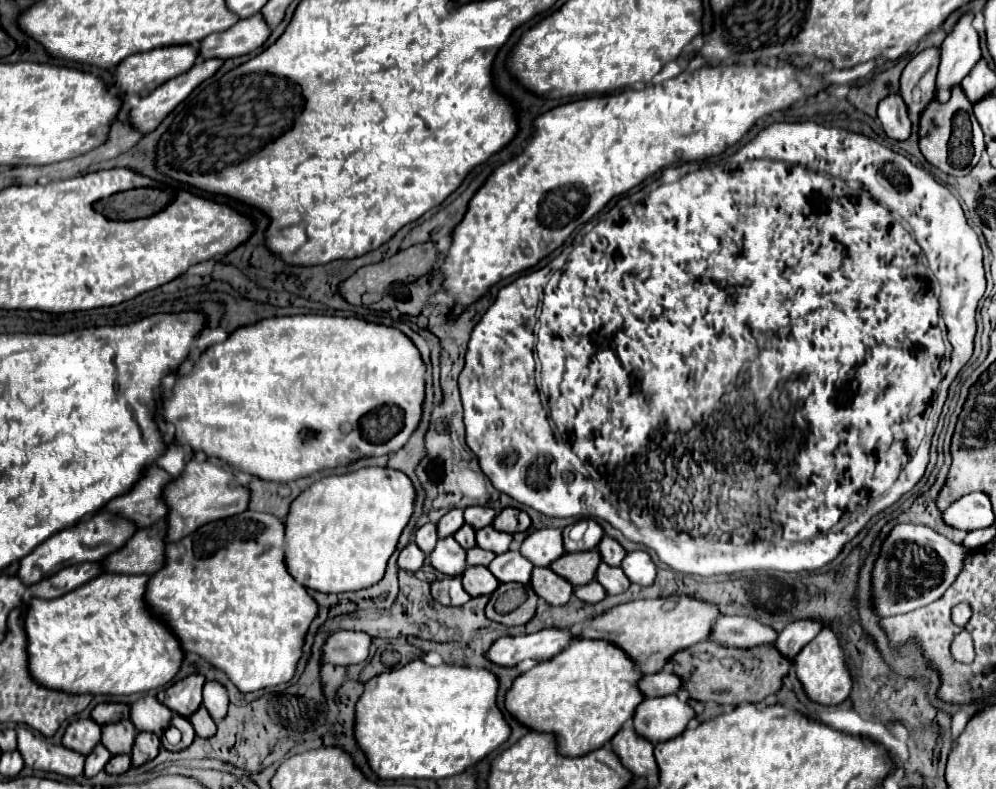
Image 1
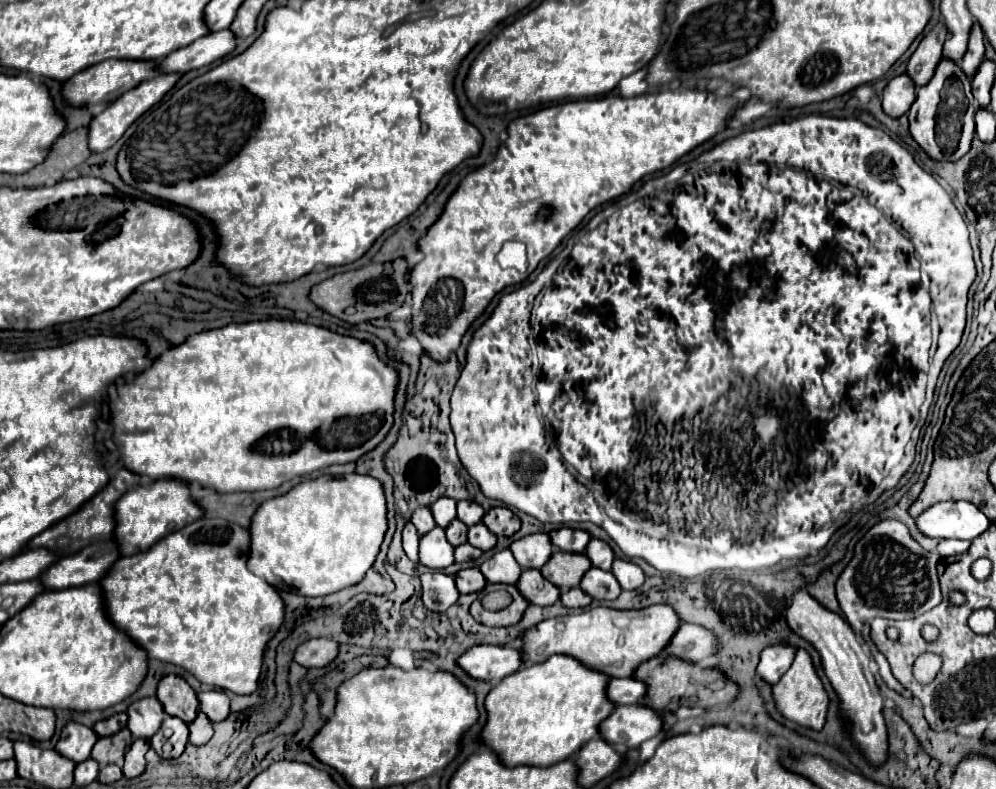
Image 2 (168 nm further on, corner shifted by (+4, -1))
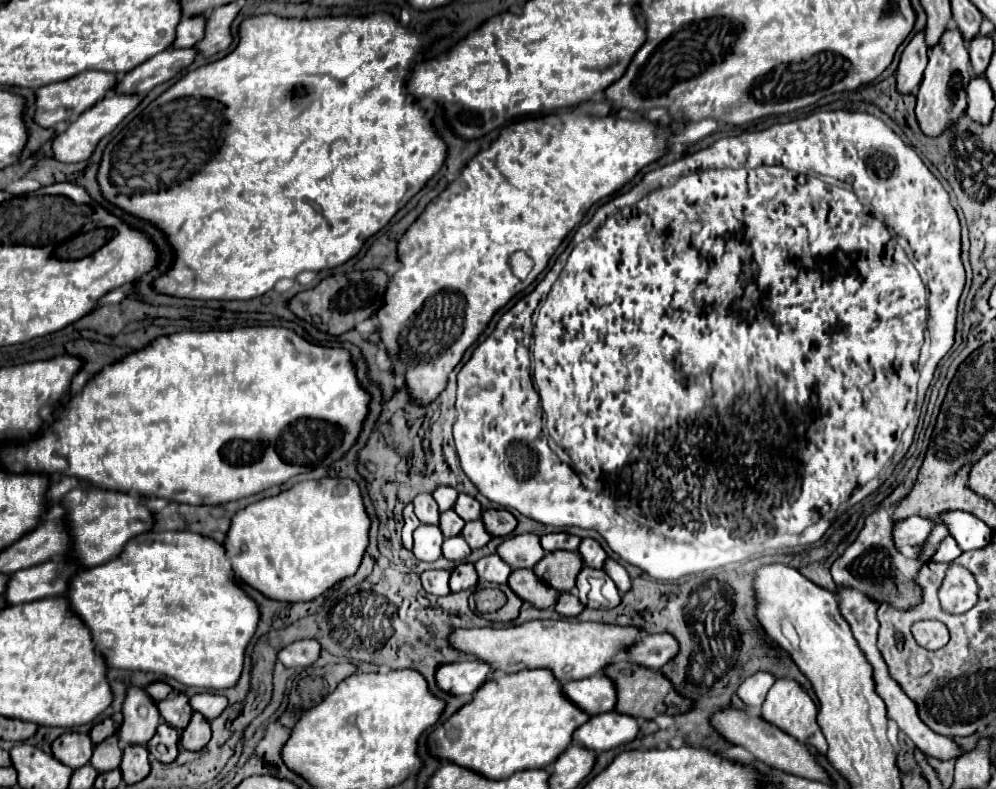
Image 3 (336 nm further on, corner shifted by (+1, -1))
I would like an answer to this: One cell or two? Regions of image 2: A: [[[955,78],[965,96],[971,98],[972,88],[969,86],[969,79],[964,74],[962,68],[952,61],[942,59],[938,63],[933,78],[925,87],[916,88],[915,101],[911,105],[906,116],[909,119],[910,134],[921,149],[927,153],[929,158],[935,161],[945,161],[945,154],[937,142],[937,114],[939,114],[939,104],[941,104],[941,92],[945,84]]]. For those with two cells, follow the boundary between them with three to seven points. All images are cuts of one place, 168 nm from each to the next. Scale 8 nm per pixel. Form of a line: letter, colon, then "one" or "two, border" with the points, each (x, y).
A: one

